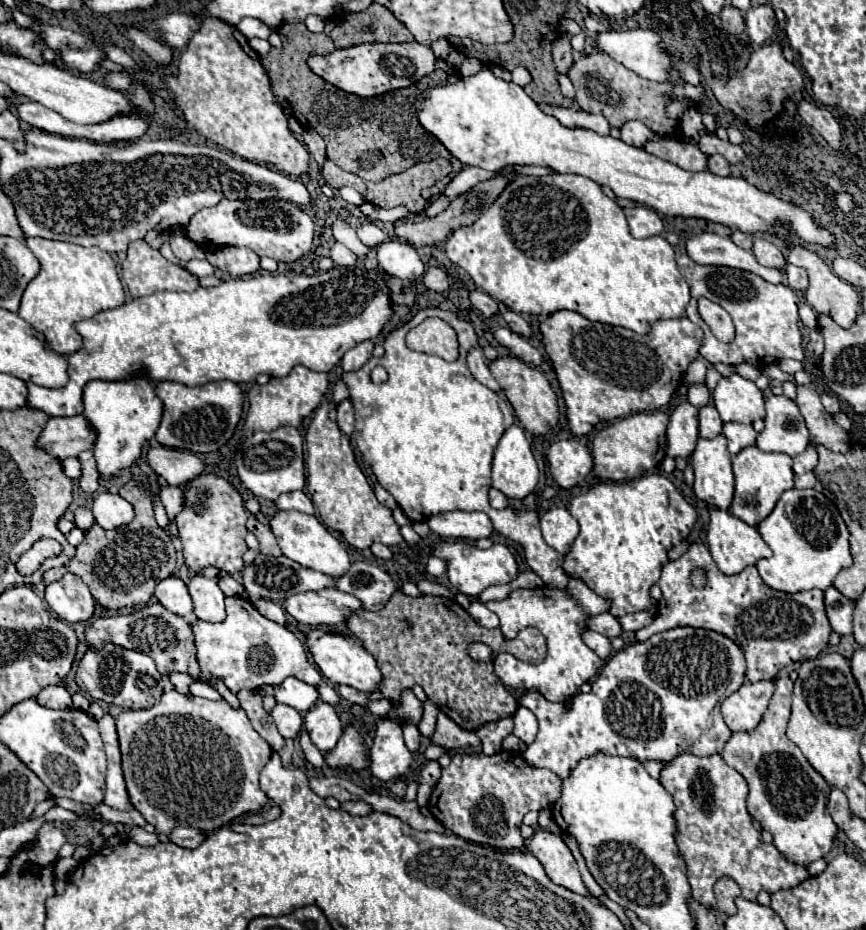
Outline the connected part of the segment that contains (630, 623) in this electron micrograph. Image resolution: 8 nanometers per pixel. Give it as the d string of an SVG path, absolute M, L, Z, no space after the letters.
M635 612L635 614L625 614L619 618L621 626L625 630L633 630L633 632L649 626L653 620L655 620L655 614L651 614L651 612Z

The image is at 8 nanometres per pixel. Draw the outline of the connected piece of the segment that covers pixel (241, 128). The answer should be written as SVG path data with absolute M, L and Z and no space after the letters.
M205 20L179 60L179 74L167 78L175 94L177 108L185 114L187 124L231 150L233 154L273 166L273 170L303 176L309 168L309 152L289 130L285 112L275 104L269 76L259 62L257 52L249 46L243 50L239 32L219 20Z

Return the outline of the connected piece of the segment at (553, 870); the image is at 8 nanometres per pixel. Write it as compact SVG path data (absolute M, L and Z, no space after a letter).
M539 828L533 834L529 848L531 848L531 854L543 864L547 876L555 884L593 900L594 904L604 906L600 900L588 894L587 888L581 880L581 874L577 870L577 862L575 862L571 850L567 848L567 844L561 840L561 836Z

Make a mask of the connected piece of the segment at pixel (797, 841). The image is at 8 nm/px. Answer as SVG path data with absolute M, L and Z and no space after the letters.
M785 672L779 674L775 680L775 694L769 700L761 724L753 732L733 734L721 756L747 780L747 810L763 830L773 834L773 846L789 862L809 866L831 850L837 826L827 812L827 796L831 792L829 784L813 770L801 750L785 736L791 714L791 692L793 682Z

